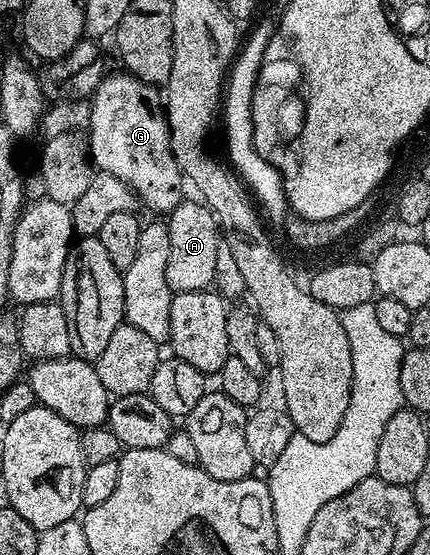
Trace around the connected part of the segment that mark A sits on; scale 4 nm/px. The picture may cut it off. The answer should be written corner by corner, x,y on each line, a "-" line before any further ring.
203,201
180,203
167,215
170,232
170,260
166,264
166,284
173,294
207,290
216,281
214,263
218,257
218,244
222,240
222,231
212,209

